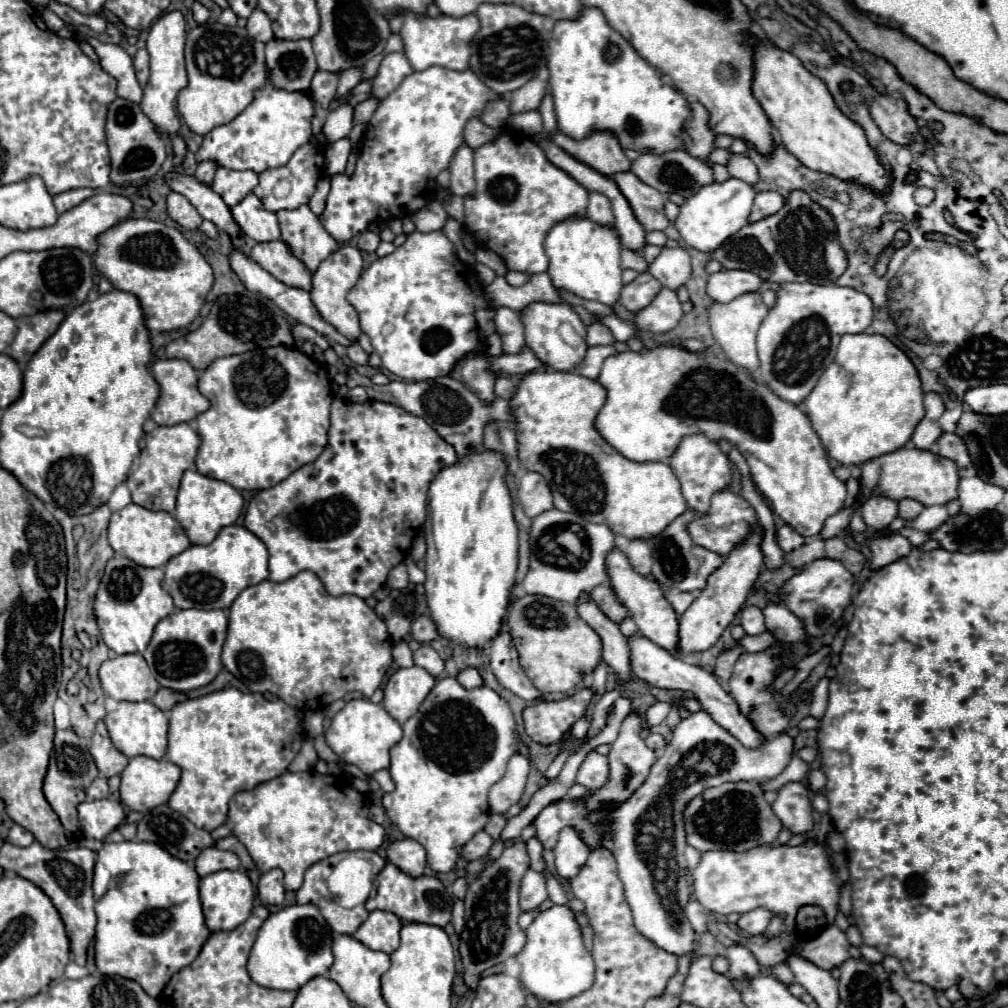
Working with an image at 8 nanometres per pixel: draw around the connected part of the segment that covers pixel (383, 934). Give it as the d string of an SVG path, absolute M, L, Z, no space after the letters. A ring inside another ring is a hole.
M376 909L358 927L354 937L366 947L374 951L384 951L390 955L400 945L400 929L402 929L402 921L398 919L398 915Z

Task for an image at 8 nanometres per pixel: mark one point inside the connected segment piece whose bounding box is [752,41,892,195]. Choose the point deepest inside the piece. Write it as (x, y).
(813, 129)

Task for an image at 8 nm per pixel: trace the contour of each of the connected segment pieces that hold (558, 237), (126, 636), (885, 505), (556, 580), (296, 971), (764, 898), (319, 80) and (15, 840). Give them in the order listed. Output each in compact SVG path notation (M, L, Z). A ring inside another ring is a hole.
M570 217L556 223L546 235L544 249L550 257L548 275L554 287L572 291L578 297L594 299L604 305L614 305L622 291L620 269L620 239L612 227L600 227L588 217Z
M120 555L108 561L94 601L98 627L108 645L108 659L116 659L124 653L142 653L152 639L156 623L174 611L172 597L164 591L162 579L162 569L146 569Z
M876 495L876 497L868 497L862 505L862 519L866 521L866 525L870 529L884 529L892 523L892 519L898 513L898 503L884 497L884 495Z
M558 509L544 511L536 519L532 519L530 529L530 569L522 581L522 589L532 595L544 595L550 599L558 599L564 603L576 603L582 591L592 591L600 583L608 583L606 557L616 549L616 535L608 525L598 525L584 521L576 513L564 513ZM564 531L572 531L578 535L582 543L582 555L576 557L572 551L564 549L556 537Z
M314 905L284 907L272 913L260 927L256 943L250 951L248 973L254 983L268 989L280 991L300 989L312 977L328 973L330 965L334 963L330 945L332 945L332 931L326 919L320 915L318 907Z
M808 839L802 845L768 845L752 851L704 851L698 867L692 871L694 899L710 913L746 913L764 907L774 915L784 915L784 931L792 935L794 917L802 905L818 905L824 909L832 925L838 915L842 881L832 871L830 857L818 841Z
M316 71L316 75L312 77L312 85L310 85L310 97L314 101L314 133L322 131L322 125L328 117L328 103L330 99L336 95L336 83L338 83L338 75L332 75L330 71Z
M12 825L10 833L8 833L8 841L10 841L12 845L18 845L18 847L28 847L28 845L34 843L34 835L28 833L28 831L26 831L24 827L20 827L20 825Z

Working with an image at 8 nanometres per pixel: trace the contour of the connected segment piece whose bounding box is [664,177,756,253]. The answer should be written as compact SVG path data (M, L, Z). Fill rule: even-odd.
M730 177L724 183L714 181L710 185L700 187L696 195L690 195L688 199L684 199L676 221L671 221L664 233L672 240L675 240L675 233L680 233L681 240L688 247L694 247L706 253L714 251L724 239L728 239L730 235L740 231L744 225L748 225L754 197L756 197L756 189L742 179Z

